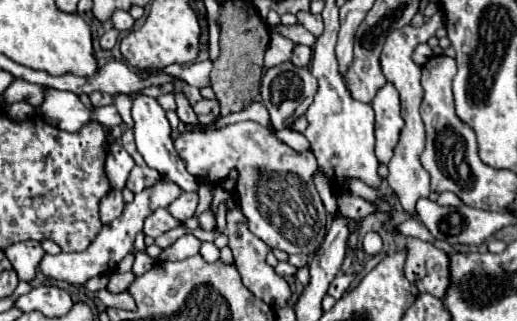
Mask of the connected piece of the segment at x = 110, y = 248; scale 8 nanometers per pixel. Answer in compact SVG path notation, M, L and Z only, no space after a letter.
M161 179L153 187L147 187L141 193L137 193L131 203L125 203L123 213L115 221L103 225L103 229L99 231L99 235L91 241L91 245L85 251L79 251L79 253L63 253L61 251L59 255L45 255L41 259L41 263L39 263L39 271L47 279L63 281L63 283L69 283L69 285L85 285L85 281L91 279L91 277L105 275L105 273L113 273L117 269L117 263L125 255L129 255L133 251L133 241L135 241L135 235L143 229L143 221L155 209L159 209L159 207L167 209L179 195L181 195L181 187L179 185Z

